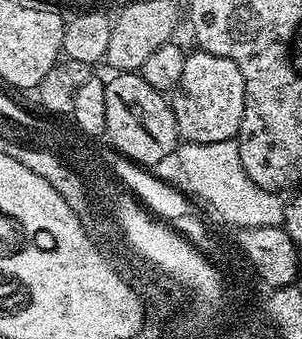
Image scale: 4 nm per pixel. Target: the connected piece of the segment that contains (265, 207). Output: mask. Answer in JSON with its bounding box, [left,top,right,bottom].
[172,140,283,230]

